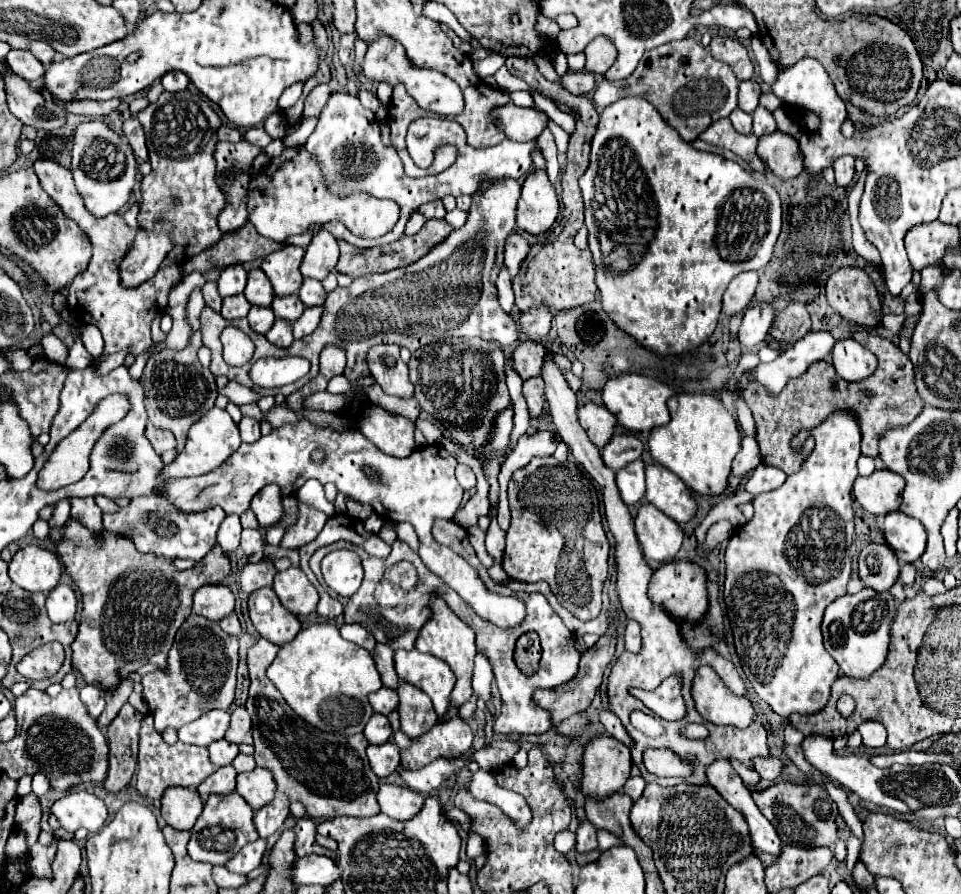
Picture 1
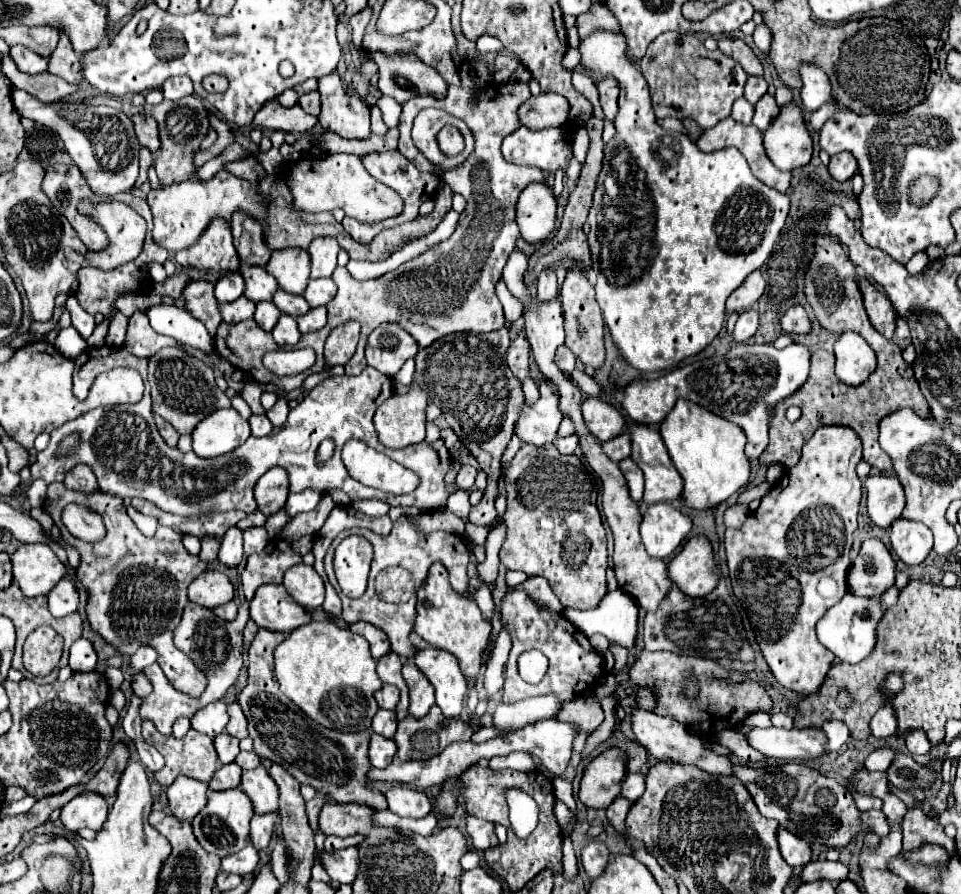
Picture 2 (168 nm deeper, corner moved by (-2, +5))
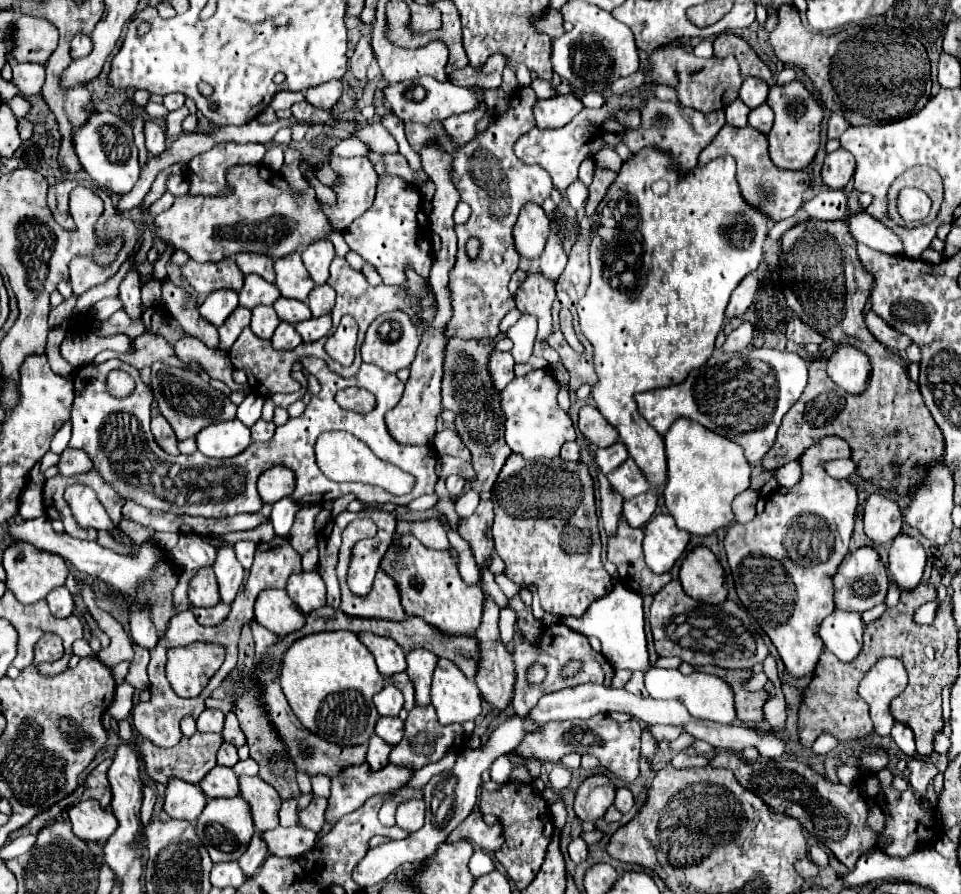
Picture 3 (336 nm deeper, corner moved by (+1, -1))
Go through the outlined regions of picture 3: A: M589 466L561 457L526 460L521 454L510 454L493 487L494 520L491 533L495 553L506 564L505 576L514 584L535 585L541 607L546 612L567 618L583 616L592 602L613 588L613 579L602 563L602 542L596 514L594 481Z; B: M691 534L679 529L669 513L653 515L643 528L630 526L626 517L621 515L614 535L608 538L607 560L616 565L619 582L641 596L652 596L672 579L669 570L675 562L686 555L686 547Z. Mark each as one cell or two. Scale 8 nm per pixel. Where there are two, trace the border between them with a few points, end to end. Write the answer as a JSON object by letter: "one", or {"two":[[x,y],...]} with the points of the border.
{"A":"one","B":{"two":[[643,528],[642,553],[645,564],[655,573],[668,573]]}}

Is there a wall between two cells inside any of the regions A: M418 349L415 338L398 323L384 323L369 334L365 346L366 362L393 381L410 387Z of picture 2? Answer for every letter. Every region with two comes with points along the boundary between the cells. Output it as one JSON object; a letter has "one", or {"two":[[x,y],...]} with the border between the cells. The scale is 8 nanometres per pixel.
{"A":{"two":[[413,357],[408,358],[404,362],[393,379]]}}

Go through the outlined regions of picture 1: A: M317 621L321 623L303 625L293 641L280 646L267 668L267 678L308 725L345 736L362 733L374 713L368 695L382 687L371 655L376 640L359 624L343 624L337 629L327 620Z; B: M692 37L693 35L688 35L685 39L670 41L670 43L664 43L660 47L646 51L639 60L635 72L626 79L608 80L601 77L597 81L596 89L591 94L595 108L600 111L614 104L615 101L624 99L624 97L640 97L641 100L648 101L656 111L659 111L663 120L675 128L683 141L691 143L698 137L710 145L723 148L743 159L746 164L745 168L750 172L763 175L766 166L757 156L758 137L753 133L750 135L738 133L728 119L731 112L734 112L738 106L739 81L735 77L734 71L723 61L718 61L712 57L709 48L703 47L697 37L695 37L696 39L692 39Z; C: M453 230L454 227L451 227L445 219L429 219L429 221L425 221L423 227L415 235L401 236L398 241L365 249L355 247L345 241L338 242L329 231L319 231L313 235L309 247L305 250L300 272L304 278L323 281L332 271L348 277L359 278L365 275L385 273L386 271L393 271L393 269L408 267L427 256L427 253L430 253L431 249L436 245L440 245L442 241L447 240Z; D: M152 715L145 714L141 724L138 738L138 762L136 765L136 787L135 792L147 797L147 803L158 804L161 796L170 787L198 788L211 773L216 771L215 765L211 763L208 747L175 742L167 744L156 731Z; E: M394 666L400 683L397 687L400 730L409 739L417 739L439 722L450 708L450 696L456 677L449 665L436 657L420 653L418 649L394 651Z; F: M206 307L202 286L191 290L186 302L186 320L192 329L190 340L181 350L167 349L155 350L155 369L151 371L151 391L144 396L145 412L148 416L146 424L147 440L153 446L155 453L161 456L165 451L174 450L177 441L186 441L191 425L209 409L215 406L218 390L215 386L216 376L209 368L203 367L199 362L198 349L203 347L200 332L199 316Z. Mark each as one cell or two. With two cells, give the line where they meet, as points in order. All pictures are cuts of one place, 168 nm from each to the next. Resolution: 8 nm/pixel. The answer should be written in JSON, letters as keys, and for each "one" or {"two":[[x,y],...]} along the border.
{"A":{"two":[[340,629],[339,633],[344,638],[366,648],[370,652]]},"B":{"two":[[727,118],[722,117],[713,121],[698,137]]},"C":{"two":[[338,242],[339,255],[337,264],[334,267],[335,270]]},"D":"one","E":{"two":[[400,682],[407,682],[422,690],[430,699],[432,707],[439,717]]},"F":{"two":[[148,422],[156,427],[169,430],[175,436]]}}

